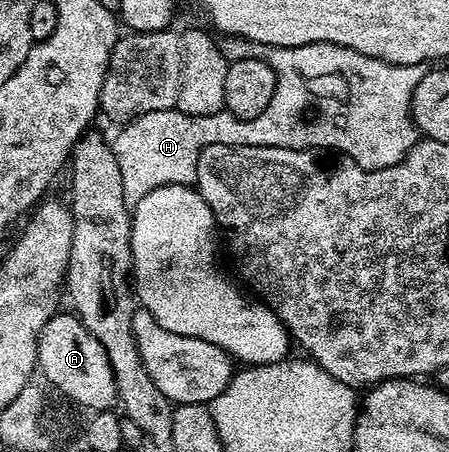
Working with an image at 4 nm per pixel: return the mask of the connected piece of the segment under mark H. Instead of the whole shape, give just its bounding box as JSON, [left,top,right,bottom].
[112,43,427,205]

